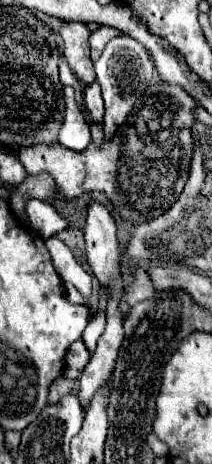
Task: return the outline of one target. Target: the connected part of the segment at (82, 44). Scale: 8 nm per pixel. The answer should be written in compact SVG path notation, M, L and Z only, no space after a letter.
M66 21L60 25L60 37L64 41L64 57L70 65L70 69L74 71L74 75L84 85L90 85L96 79L94 65L90 61L90 45L88 45L90 33L92 31L90 31L88 23Z

